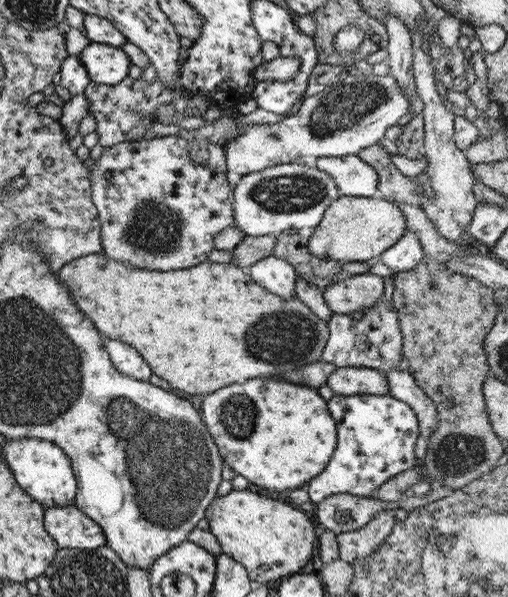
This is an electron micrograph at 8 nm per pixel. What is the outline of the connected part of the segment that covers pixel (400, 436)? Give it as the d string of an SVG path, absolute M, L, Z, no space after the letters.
M336 395L326 405L336 426L336 445L324 471L308 481L308 506L337 493L369 498L372 492L401 471L419 466L414 443L419 434L415 413L407 403L386 395Z

